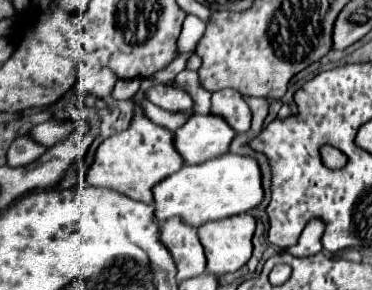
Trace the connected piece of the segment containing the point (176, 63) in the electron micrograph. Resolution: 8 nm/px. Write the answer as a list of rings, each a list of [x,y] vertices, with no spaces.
[[[184,53],[184,55],[178,55],[172,63],[168,63],[164,69],[156,71],[154,75],[146,77],[140,81],[140,89],[138,93],[132,97],[132,103],[134,103],[134,117],[130,121],[130,127],[126,131],[120,131],[120,133],[114,133],[112,137],[104,139],[100,143],[100,147],[96,149],[96,155],[94,155],[94,163],[88,167],[88,173],[86,173],[86,181],[88,185],[94,185],[94,187],[102,187],[102,189],[112,189],[112,191],[118,191],[134,201],[142,201],[142,203],[152,203],[152,193],[150,189],[162,181],[166,175],[172,175],[176,173],[184,161],[182,157],[176,153],[174,149],[174,143],[172,143],[172,133],[156,123],[152,123],[148,119],[148,115],[144,113],[144,109],[138,105],[138,97],[146,97],[146,91],[154,85],[164,85],[164,83],[172,83],[174,77],[184,69],[186,65],[186,59],[190,57],[192,53]]]

